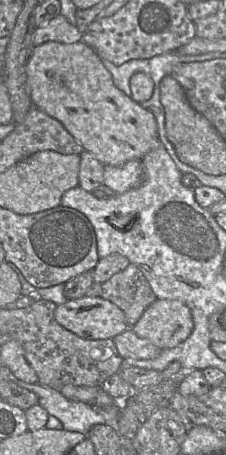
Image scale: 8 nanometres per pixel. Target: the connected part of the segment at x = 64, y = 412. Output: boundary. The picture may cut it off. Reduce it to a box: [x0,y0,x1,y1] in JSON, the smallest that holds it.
[17,380,106,435]

